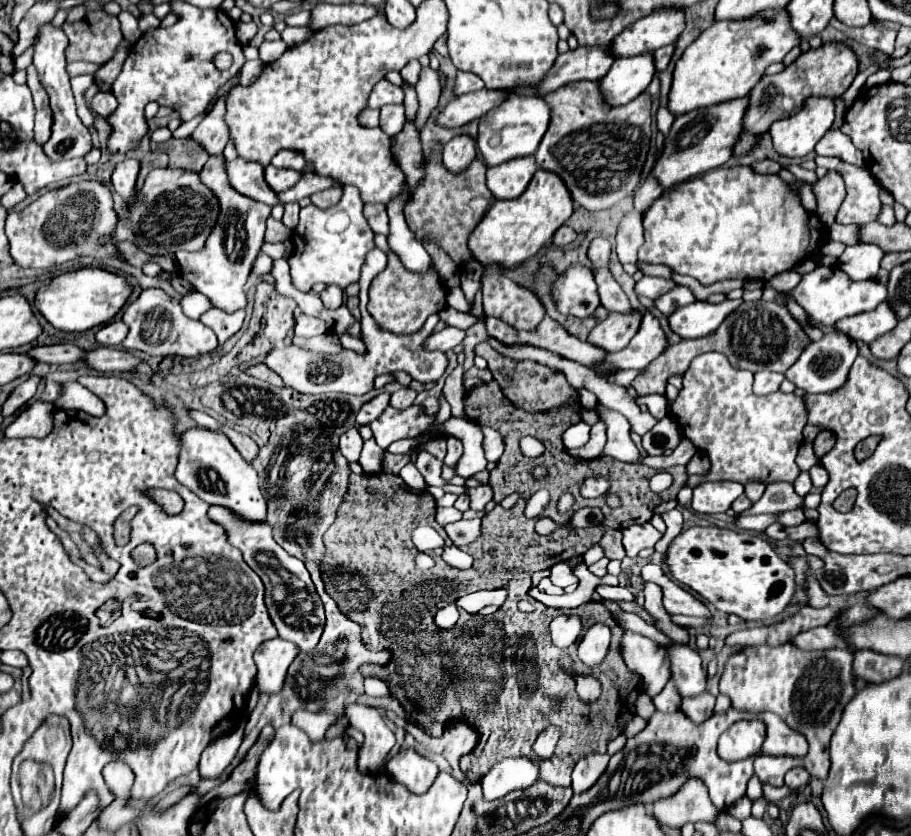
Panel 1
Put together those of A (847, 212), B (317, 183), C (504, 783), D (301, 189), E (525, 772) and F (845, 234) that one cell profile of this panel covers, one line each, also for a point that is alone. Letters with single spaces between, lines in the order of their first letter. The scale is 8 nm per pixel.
A
B D
C E
F

